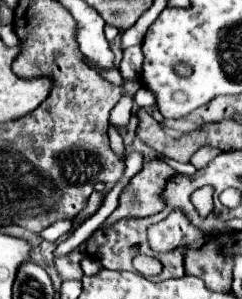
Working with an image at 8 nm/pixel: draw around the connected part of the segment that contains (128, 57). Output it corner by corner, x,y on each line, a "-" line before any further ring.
142,43
134,45
134,47
128,47
124,51
124,59
120,63
120,75
124,81
130,81
130,79
138,79
140,77
140,69
142,69
142,63
144,63
144,57
142,57

